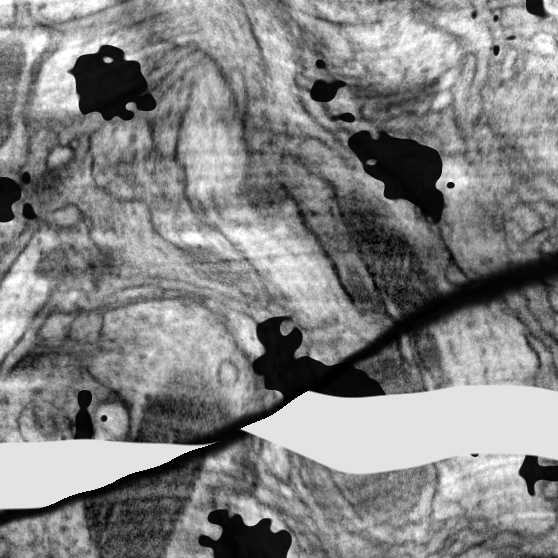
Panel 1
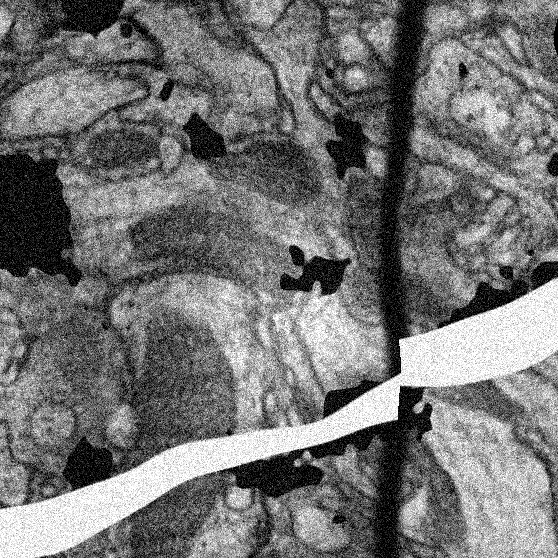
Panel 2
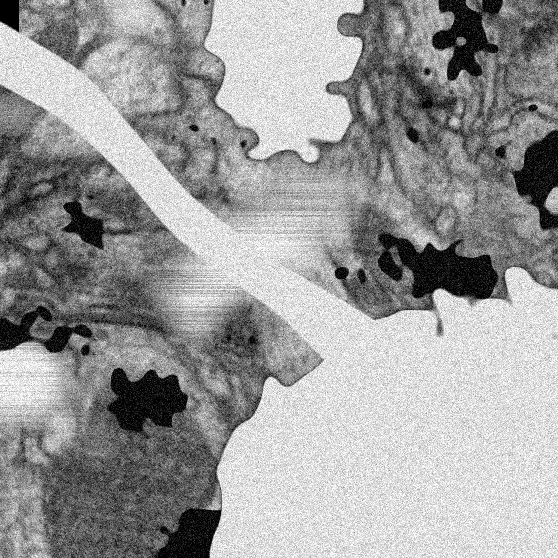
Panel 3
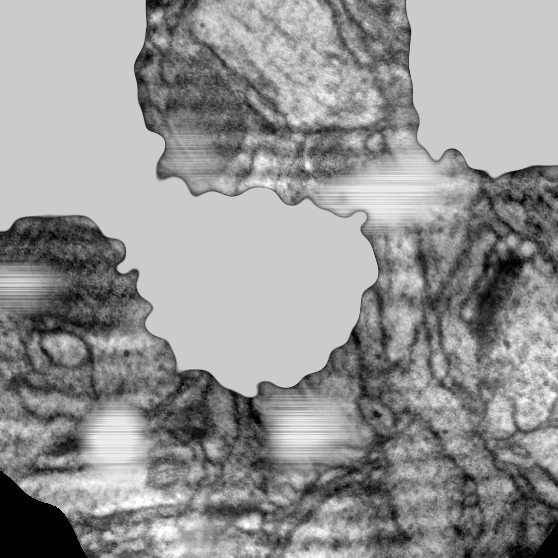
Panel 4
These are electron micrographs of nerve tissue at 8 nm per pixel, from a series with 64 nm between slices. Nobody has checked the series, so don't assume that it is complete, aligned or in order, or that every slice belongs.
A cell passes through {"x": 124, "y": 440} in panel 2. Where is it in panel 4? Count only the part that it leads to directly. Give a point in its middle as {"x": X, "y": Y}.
{"x": 62, "y": 348}

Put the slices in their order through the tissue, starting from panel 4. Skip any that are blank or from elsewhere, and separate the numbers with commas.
4, 1, 3, 2

